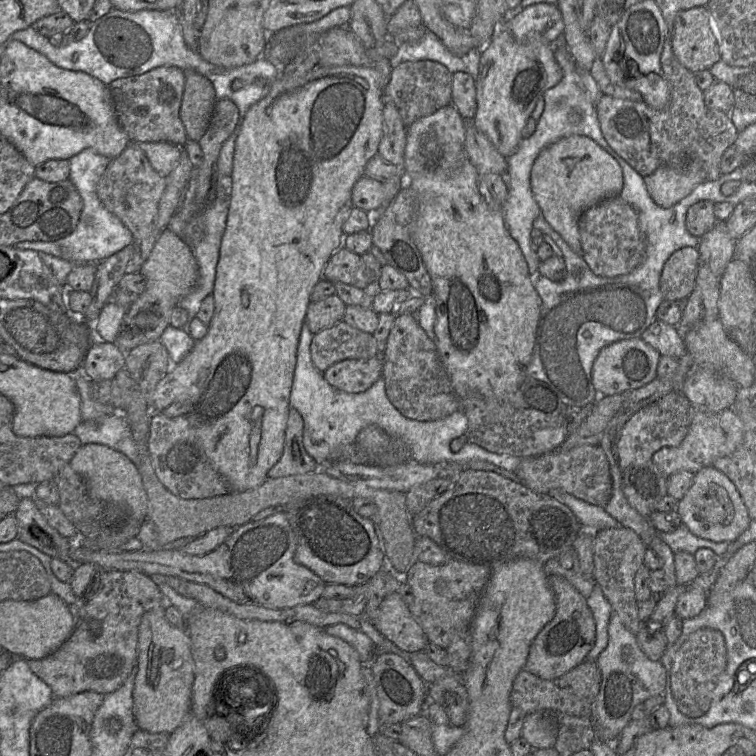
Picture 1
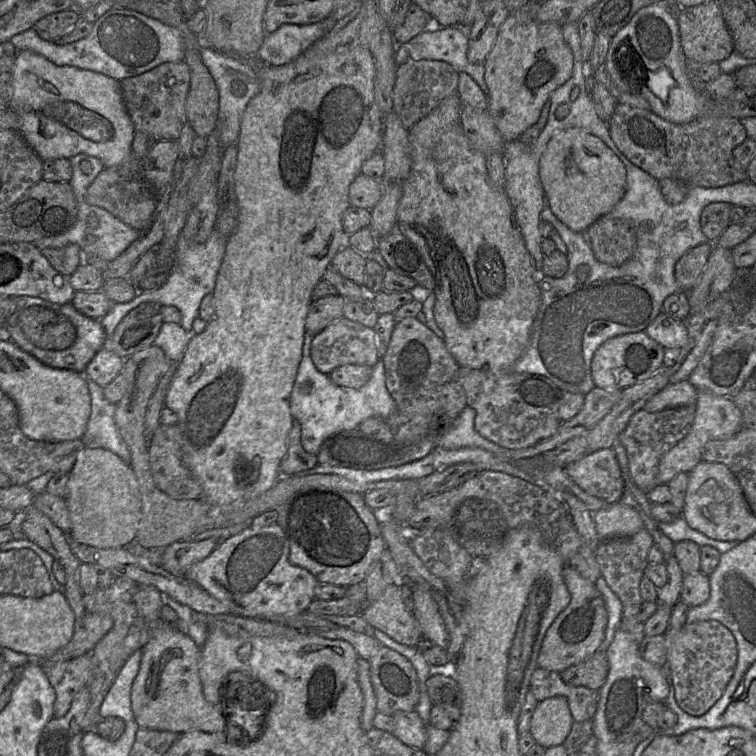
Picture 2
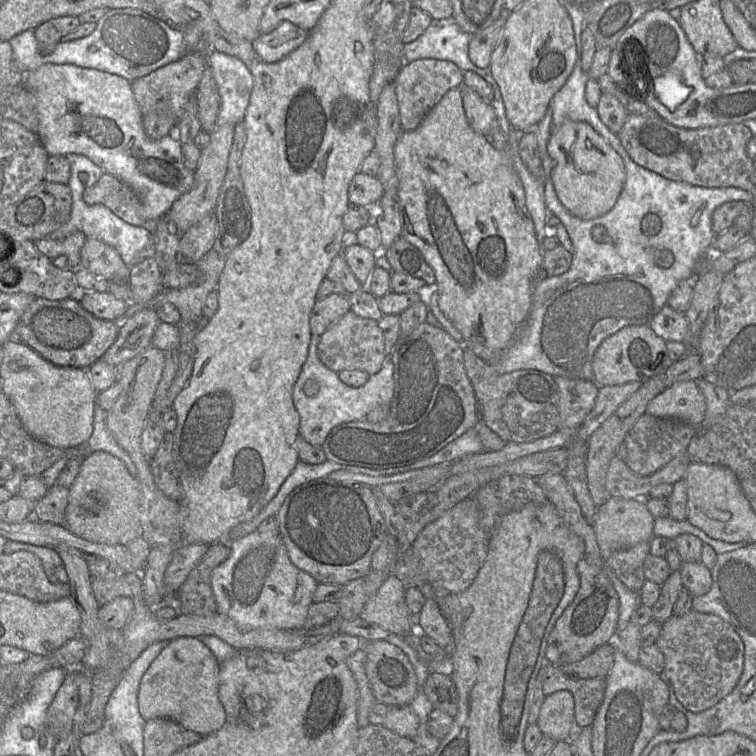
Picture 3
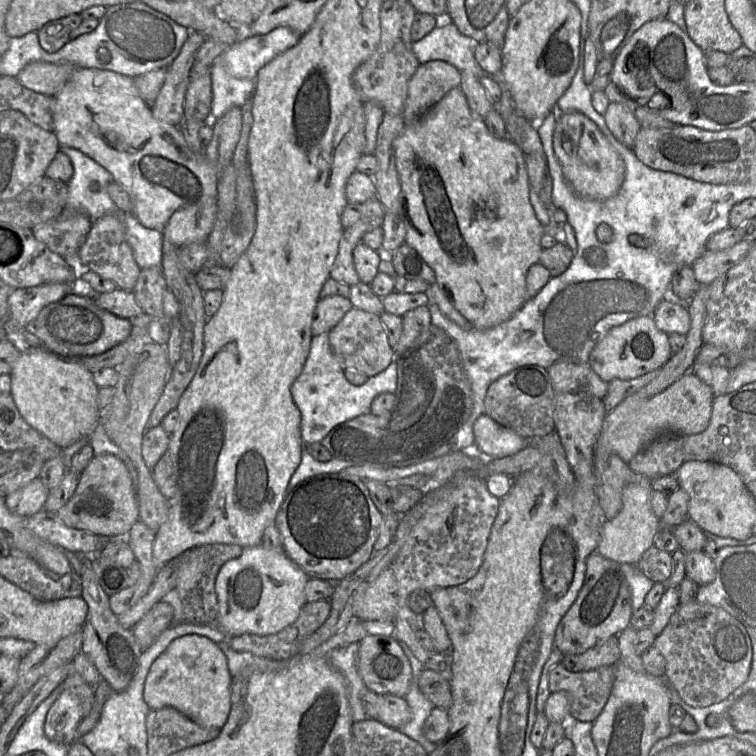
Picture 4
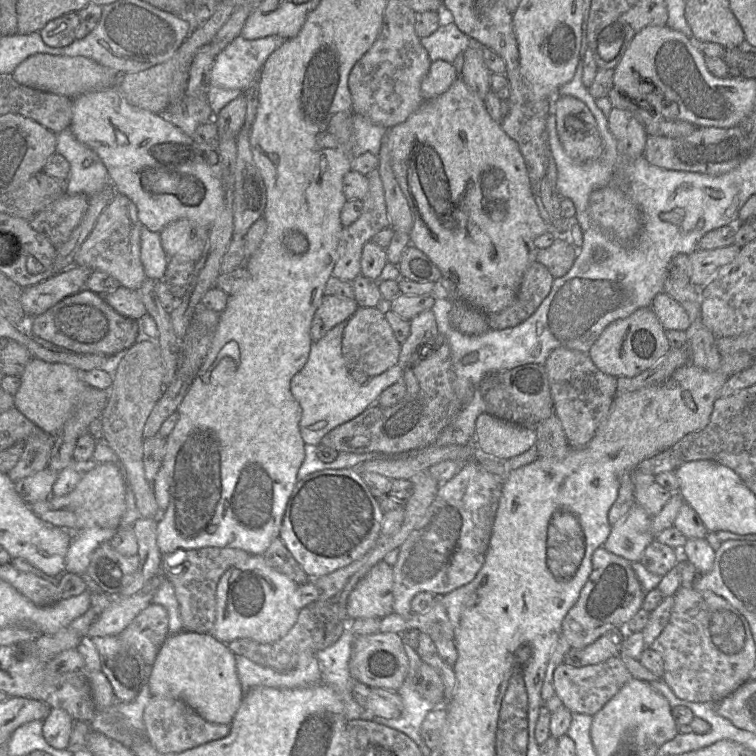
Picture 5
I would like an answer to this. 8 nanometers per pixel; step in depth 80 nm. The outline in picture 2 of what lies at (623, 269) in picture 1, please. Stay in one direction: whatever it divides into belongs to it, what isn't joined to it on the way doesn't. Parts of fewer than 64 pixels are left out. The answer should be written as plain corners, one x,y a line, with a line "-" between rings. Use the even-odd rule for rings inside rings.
603,215
583,231
595,258
612,267
627,262
636,249
636,231
625,219

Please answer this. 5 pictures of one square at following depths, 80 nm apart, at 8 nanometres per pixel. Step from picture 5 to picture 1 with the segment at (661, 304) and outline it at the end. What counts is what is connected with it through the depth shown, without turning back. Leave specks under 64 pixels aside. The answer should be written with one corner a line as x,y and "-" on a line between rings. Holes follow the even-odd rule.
655,319
641,334
640,338
657,350
661,356
680,359
686,353
683,336
677,326

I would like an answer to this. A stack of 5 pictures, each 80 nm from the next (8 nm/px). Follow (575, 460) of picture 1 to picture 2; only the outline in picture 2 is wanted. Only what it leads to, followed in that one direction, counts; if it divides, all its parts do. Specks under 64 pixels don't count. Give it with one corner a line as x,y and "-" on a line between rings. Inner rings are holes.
612,448
593,451
566,466
564,471
578,487
603,500
605,505
621,501
624,481

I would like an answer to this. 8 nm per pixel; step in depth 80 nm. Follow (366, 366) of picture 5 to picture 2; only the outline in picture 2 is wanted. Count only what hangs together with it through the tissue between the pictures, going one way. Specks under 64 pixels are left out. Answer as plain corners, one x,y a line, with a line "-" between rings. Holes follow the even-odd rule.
342,316
315,335
311,344
311,358
315,367
327,375
335,368
346,364
374,367
380,360
375,331
373,328
366,327

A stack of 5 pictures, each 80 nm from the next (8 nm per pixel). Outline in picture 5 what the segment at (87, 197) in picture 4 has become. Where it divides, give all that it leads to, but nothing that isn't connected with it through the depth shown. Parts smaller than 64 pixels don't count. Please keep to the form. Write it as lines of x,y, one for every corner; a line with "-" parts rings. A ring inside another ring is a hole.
70,130
57,134
56,153
63,155
70,164
70,174
65,182
68,195
84,194
90,197
108,185
112,185
109,173
103,161
94,150
77,140

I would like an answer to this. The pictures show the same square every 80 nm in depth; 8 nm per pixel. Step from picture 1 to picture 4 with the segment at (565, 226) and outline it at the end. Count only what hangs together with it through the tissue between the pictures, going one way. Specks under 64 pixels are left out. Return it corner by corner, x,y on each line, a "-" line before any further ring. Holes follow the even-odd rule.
581,112
558,113
552,144
563,175
575,193
589,199
606,200
619,191
625,178
623,159
586,115

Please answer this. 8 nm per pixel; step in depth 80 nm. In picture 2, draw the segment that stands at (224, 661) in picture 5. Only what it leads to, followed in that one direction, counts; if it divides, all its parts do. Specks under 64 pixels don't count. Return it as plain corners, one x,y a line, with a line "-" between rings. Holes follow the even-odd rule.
139,585
133,602
137,614
149,622
152,632
141,649
140,667
131,689
132,711
139,727
178,734
189,731
224,733
235,723
241,727
244,718
234,718
235,722
229,723
220,708
205,699
198,672
201,648
175,624
162,619
160,612
165,605
165,596
154,586

